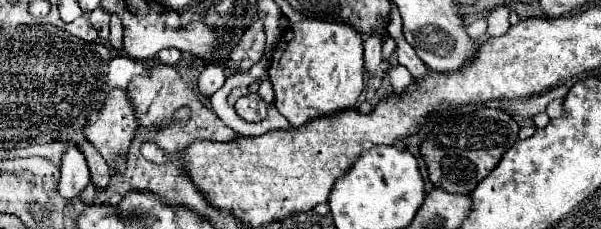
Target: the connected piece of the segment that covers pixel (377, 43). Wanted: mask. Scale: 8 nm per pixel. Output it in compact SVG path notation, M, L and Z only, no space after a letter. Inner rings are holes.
M377 34L365 38L365 70L373 74L381 64L381 38Z

